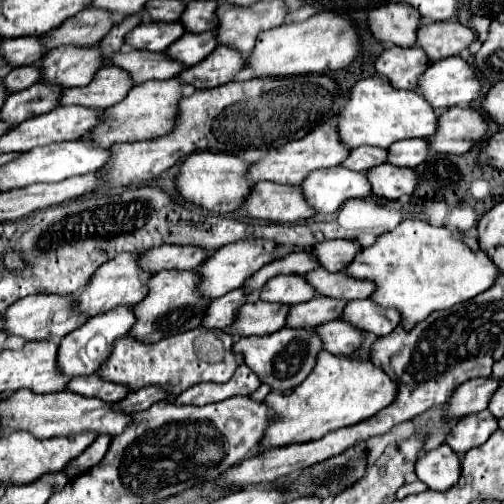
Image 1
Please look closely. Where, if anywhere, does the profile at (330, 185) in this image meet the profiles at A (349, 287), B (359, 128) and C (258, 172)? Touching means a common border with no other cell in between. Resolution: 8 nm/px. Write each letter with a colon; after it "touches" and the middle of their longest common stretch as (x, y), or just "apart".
A: apart
B: apart
C: touches (316, 169)

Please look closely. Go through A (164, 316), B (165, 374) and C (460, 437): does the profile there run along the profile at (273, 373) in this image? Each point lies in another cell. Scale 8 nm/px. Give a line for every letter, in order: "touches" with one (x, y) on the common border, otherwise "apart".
A: apart
B: touches (237, 353)
C: apart

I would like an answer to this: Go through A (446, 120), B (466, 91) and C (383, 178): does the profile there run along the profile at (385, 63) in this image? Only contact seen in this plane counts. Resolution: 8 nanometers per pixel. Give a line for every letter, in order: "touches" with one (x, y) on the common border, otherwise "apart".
A: apart
B: touches (419, 74)
C: apart

